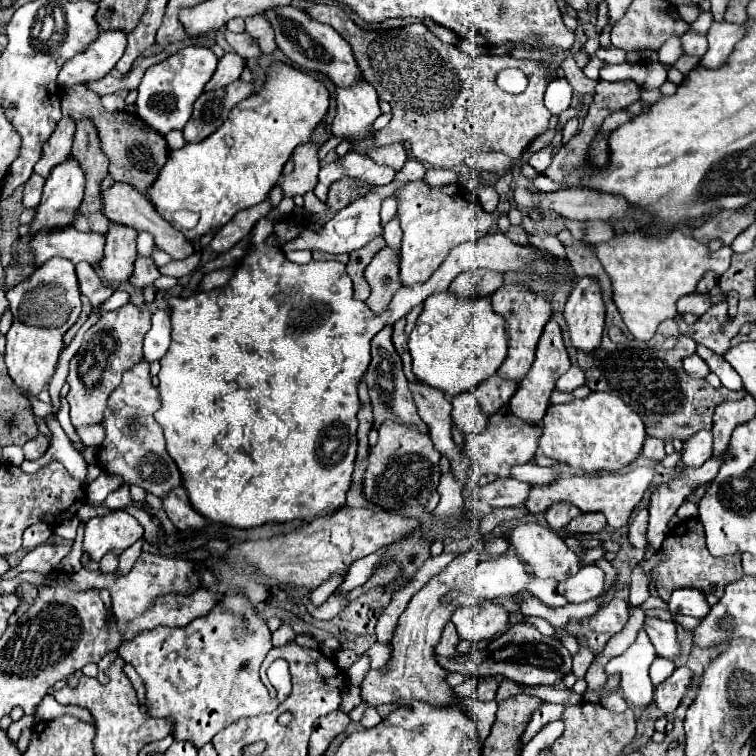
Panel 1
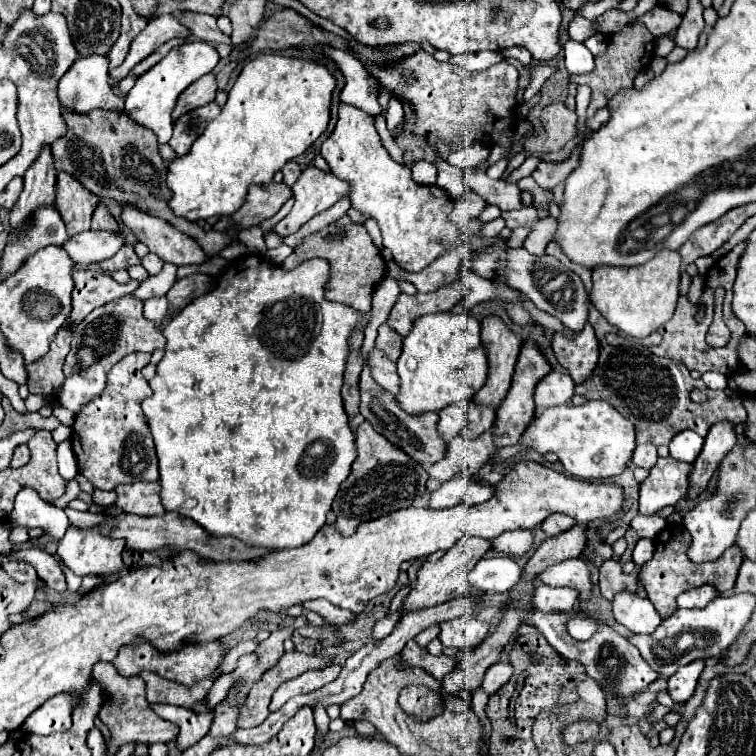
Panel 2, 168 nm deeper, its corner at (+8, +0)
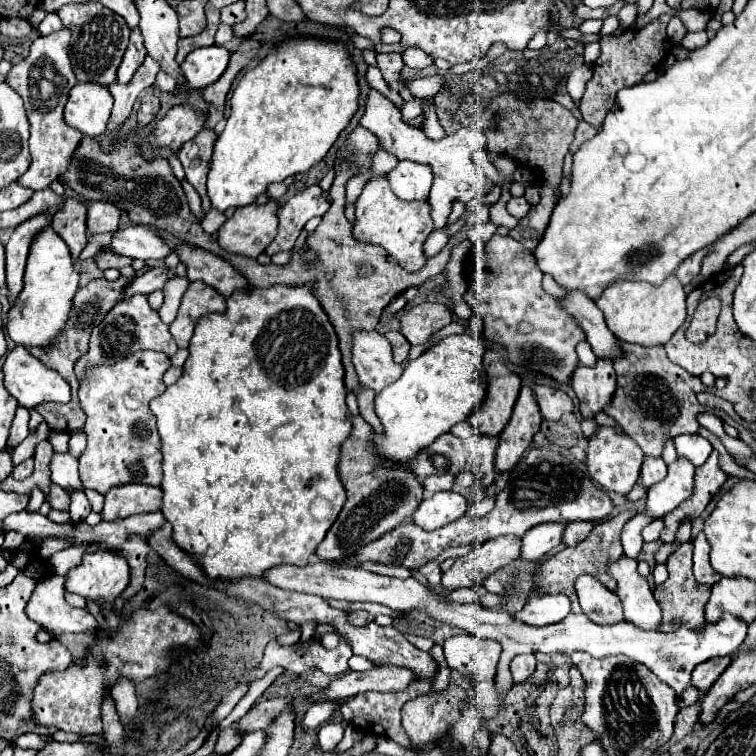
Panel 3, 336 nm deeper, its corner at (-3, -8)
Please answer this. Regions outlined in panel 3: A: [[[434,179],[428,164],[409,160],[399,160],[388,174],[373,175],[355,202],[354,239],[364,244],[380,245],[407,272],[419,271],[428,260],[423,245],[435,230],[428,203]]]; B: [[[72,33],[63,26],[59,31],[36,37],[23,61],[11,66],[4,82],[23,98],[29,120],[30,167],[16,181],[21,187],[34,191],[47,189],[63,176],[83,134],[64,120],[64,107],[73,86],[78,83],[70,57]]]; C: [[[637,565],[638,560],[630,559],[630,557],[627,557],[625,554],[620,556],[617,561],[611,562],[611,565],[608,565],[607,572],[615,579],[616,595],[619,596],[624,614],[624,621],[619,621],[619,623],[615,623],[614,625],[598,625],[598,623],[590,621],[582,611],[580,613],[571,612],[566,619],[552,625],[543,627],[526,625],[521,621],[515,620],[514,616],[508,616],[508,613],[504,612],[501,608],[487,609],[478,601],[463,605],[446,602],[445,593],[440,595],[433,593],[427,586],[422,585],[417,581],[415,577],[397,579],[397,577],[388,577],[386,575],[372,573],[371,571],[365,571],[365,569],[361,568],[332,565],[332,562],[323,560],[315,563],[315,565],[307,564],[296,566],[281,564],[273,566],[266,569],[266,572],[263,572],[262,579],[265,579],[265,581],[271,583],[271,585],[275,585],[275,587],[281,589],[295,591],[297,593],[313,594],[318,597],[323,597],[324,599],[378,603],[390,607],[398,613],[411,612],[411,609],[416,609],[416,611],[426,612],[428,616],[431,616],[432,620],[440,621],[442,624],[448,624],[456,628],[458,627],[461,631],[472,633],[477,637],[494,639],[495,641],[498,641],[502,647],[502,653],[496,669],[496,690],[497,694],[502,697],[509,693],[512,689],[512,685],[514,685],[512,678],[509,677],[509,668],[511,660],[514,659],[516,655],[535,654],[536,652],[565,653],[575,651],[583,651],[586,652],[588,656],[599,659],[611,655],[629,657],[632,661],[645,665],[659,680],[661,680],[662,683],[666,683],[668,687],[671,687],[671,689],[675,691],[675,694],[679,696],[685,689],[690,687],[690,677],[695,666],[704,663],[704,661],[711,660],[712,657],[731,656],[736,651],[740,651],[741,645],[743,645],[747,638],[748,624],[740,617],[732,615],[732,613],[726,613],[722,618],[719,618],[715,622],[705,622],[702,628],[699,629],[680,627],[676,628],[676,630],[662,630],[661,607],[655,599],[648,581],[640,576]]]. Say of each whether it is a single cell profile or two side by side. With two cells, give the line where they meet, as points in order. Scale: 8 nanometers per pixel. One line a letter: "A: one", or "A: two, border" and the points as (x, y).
A: two, border (388, 174), (387, 179), (390, 189), (401, 199), (427, 201)
B: one
C: two, border (624, 621), (631, 622), (645, 630), (660, 629)

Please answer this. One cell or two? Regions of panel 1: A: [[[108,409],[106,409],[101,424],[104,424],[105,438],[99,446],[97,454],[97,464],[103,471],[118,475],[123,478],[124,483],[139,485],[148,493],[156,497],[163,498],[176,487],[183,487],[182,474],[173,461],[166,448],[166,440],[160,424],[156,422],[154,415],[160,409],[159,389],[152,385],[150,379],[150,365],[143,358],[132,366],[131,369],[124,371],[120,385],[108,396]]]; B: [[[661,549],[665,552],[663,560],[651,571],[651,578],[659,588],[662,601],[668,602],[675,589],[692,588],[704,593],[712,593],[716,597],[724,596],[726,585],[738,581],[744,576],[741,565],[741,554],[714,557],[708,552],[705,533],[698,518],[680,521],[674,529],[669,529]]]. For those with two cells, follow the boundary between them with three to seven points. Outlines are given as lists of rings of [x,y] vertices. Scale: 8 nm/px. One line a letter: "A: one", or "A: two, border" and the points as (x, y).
A: one
B: one

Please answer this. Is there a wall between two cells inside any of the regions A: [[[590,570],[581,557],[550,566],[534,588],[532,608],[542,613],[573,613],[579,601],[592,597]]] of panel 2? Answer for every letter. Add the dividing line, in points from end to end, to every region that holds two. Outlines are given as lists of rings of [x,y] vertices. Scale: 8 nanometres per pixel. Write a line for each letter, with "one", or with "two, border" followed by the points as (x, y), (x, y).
A: two, border (539, 582), (569, 587), (576, 592), (579, 600)

